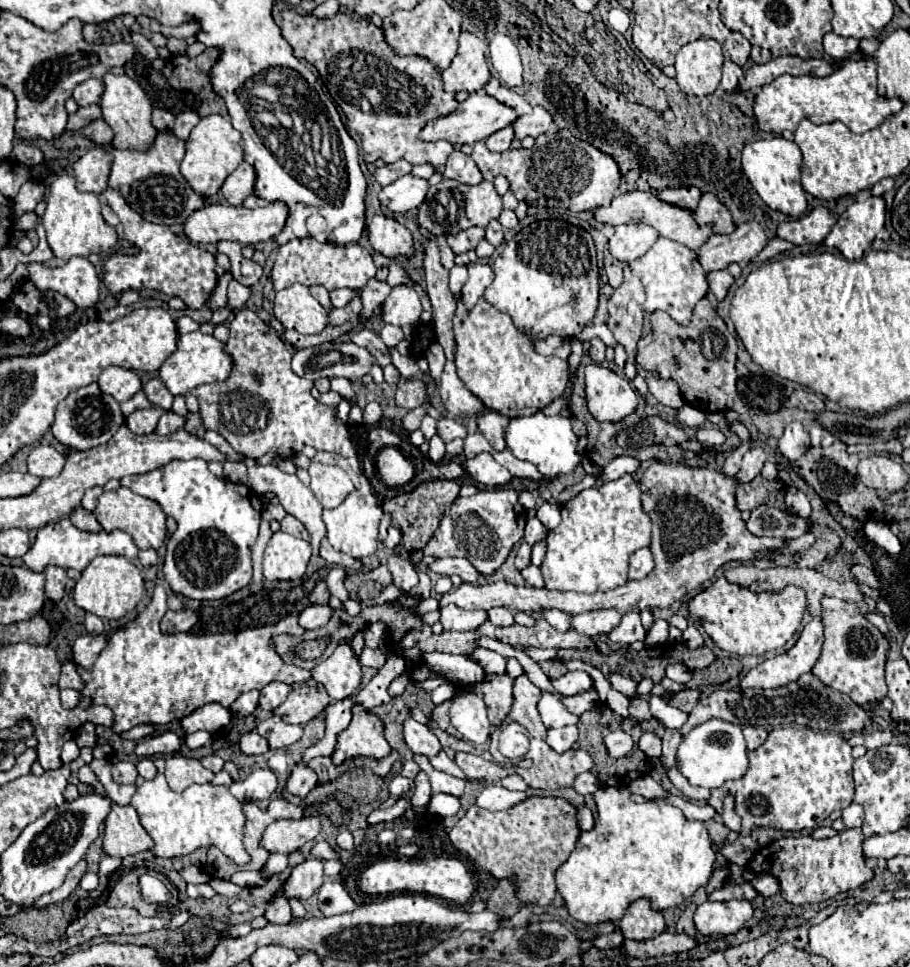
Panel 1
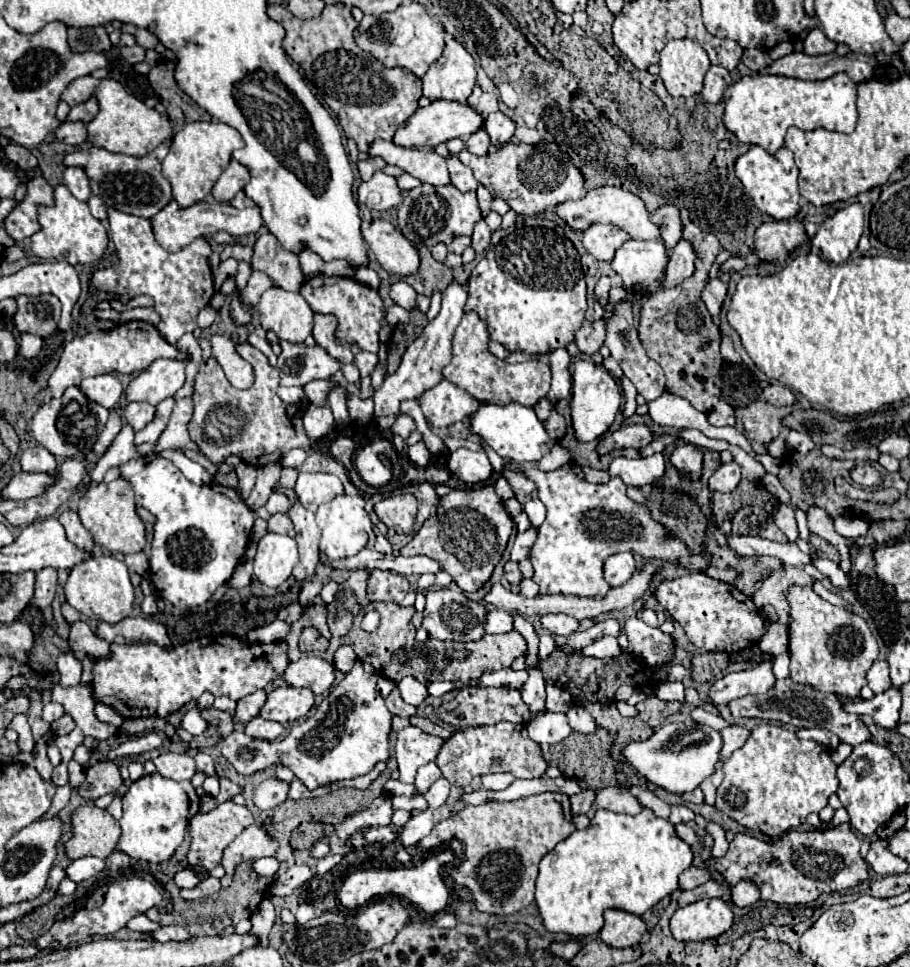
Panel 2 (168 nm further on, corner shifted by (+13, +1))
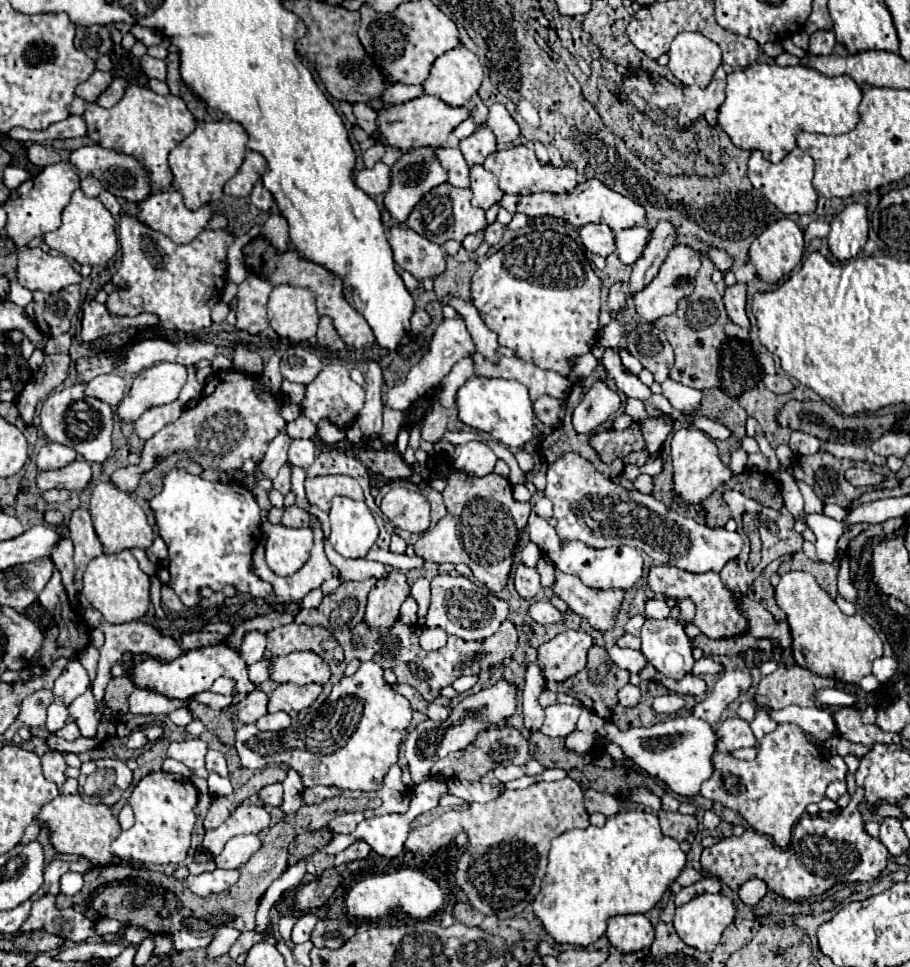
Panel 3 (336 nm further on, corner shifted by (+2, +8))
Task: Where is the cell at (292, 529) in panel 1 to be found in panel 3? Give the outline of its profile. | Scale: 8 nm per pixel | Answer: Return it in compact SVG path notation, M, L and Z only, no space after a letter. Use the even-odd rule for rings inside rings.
M297 505L285 507L281 525L285 525L285 527L307 527L309 525L309 513Z

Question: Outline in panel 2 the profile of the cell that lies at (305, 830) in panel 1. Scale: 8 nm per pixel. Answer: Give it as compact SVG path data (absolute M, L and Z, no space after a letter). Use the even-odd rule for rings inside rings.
M250 826L246 828L230 846L228 850L224 850L224 858L222 858L222 868L226 870L226 874L220 879L221 887L227 888L232 883L234 868L236 864L240 864L242 860L250 860L250 858L262 858L262 856L272 856L278 848L278 842L268 838L266 832L262 830L262 826Z

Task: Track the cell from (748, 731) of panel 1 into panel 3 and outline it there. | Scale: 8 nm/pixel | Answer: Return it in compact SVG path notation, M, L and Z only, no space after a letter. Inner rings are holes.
M725 719L717 731L721 737L717 743L717 749L723 753L735 751L741 747L753 747L757 743L749 723L743 719Z

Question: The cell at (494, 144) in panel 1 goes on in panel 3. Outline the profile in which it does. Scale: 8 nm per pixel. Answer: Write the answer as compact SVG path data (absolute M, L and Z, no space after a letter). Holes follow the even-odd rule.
M481 125L471 137L459 143L459 149L467 161L467 165L481 165L487 155L495 151L495 135L487 125Z

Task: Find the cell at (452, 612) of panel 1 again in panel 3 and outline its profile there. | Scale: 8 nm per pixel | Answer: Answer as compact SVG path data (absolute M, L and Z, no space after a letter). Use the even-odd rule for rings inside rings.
M437 575L431 581L431 607L429 607L429 613L427 613L427 627L439 627L445 633L461 637L465 641L483 641L483 639L497 633L499 625L507 619L507 613L509 613L509 605L505 601L495 597L487 587L479 587L479 585L471 583L467 577L461 577L461 575Z

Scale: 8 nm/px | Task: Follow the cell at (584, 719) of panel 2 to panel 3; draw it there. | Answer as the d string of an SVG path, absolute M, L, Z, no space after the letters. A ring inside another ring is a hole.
M691 713L655 723L651 727L639 727L629 731L621 731L611 719L605 719L605 737L607 743L619 745L623 753L651 777L659 777L663 783L669 785L671 791L685 797L697 795L701 783L711 777L715 769L713 755L717 751L717 741L721 739L713 725Z

